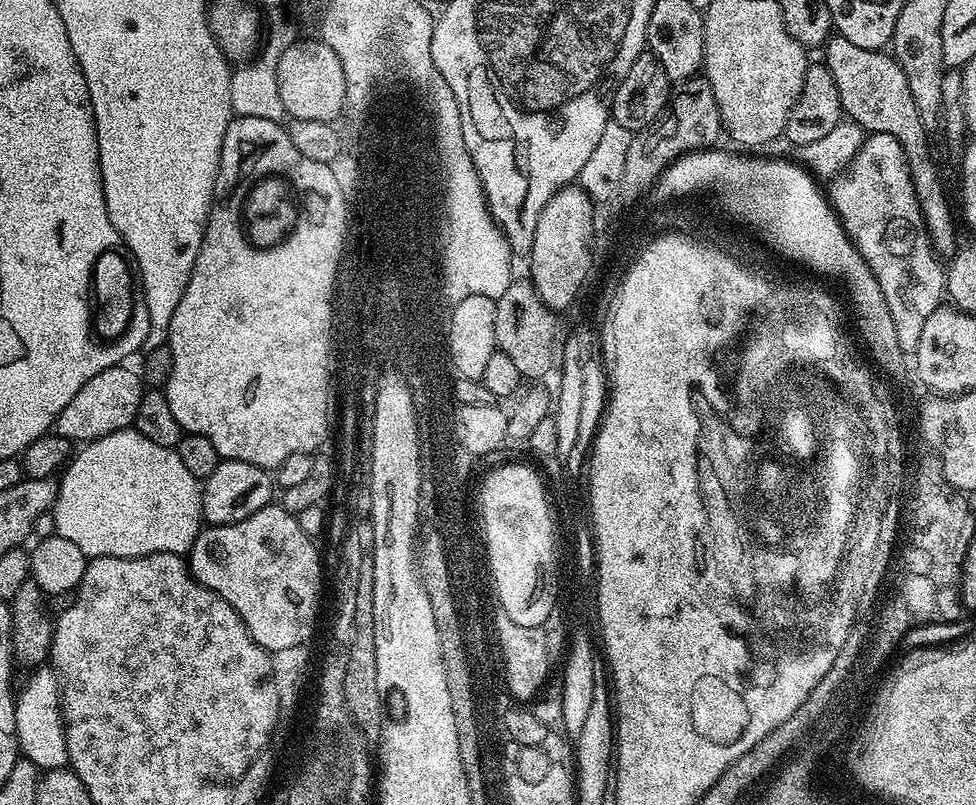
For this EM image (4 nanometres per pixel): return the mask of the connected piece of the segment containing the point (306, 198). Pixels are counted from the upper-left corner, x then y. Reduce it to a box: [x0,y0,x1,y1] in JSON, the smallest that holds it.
[166,116,345,470]

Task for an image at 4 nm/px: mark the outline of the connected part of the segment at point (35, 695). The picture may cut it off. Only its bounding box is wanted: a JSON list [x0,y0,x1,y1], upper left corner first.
[15,666,68,770]

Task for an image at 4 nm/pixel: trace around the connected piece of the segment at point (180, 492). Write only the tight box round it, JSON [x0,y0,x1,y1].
[50,426,202,558]

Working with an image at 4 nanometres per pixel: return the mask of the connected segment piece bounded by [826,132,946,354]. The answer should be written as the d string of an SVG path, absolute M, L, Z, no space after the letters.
M877 132L865 135L864 143L846 170L827 181L826 195L828 203L836 211L836 217L840 219L840 225L851 238L858 254L862 254L866 266L870 266L878 286L882 288L882 294L886 296L886 306L890 306L890 318L894 320L894 330L898 334L898 346L906 354L915 353L926 318L945 299L946 268L941 257L933 252L931 244L922 235L918 198L914 194L910 170L898 138Z

